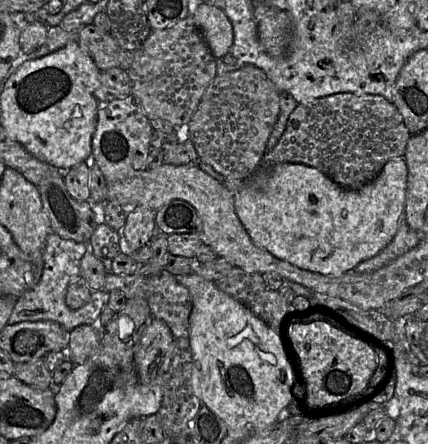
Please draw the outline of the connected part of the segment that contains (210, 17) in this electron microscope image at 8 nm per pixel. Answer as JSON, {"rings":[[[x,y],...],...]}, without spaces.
{"rings":[[[201,2],[194,5],[192,16],[215,58],[226,55],[234,41],[233,26],[226,13],[215,5]]]}

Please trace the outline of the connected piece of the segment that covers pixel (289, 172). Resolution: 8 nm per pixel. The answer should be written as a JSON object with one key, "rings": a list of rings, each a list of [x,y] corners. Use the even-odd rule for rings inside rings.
{"rings":[[[404,158],[389,160],[377,175],[377,177],[359,190],[348,190],[340,187],[319,170],[301,163],[280,163],[273,167],[258,167],[258,169],[247,179],[244,179],[243,186],[234,193],[234,205],[236,214],[249,234],[253,242],[274,255],[301,269],[309,270],[328,276],[340,276],[347,271],[353,270],[360,262],[378,254],[394,238],[400,221],[404,216],[404,207],[407,188],[407,165]]]}

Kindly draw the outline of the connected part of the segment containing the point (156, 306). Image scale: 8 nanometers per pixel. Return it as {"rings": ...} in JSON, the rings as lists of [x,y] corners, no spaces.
{"rings":[[[163,269],[161,272],[150,276],[137,276],[135,274],[119,276],[108,272],[103,290],[108,293],[113,290],[119,290],[124,293],[127,299],[144,298],[149,305],[152,316],[164,321],[175,338],[188,338],[193,300],[188,288],[179,283],[176,276],[167,270]]]}

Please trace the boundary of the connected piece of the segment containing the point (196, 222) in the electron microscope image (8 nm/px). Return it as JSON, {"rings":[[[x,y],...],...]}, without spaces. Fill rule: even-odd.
{"rings":[[[172,200],[156,212],[161,232],[202,236],[203,223],[196,209],[184,200]]]}

